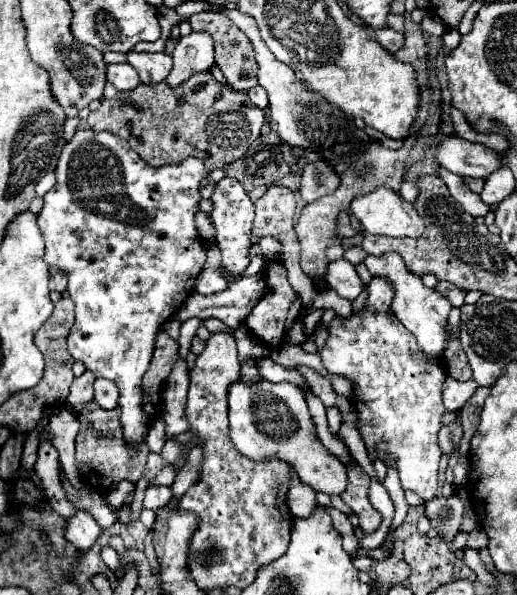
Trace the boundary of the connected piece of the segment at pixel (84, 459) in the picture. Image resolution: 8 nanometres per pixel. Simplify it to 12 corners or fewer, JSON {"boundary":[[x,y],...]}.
{"boundary":[[90,401],[78,413],[76,467],[84,485],[106,493],[138,481],[146,437],[124,439],[120,407]]}

